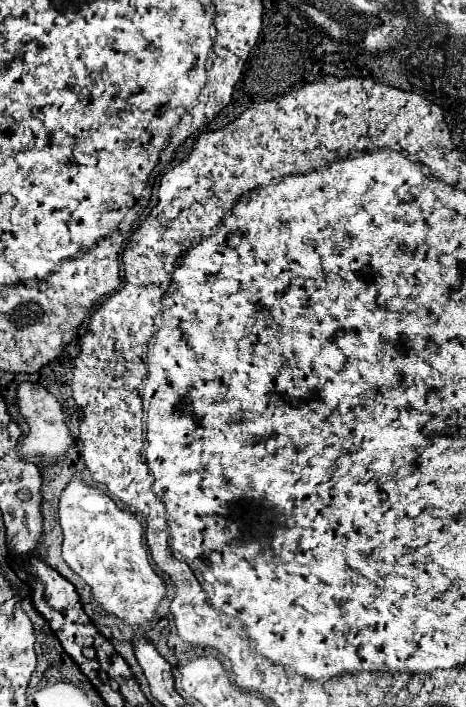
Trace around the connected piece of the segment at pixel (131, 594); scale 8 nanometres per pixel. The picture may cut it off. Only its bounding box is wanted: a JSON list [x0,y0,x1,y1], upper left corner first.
[59,476,165,624]

